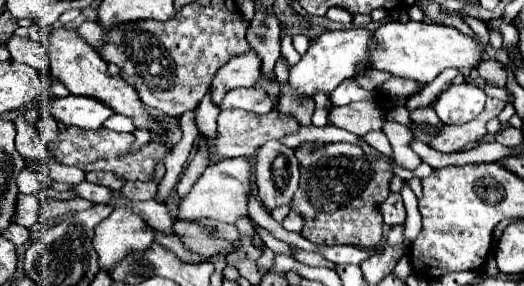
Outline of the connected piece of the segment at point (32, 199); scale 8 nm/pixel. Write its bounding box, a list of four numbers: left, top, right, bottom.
[16,194,42,228]

